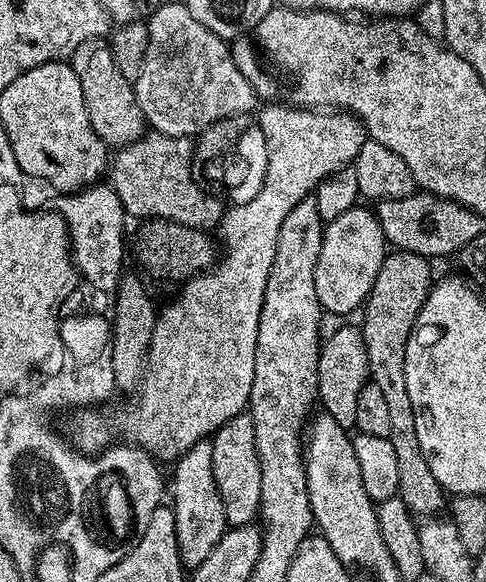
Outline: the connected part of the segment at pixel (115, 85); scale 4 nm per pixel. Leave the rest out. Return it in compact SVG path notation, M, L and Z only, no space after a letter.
M103 39L80 44L70 57L70 63L74 74L78 74L78 82L82 82L82 98L86 102L86 114L90 114L92 128L105 144L133 144L145 135L146 123L135 98L133 81L126 79L122 70L118 70L112 49Z

